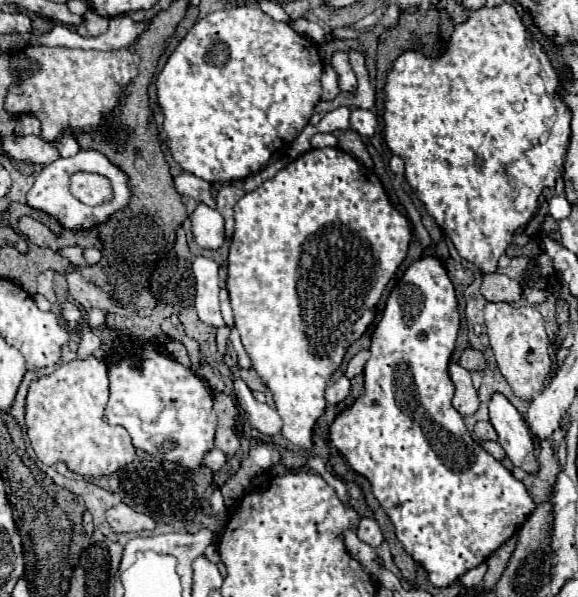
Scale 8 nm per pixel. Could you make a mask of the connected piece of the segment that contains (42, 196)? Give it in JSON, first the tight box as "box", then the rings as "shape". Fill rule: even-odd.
{"box":[26,149,132,231],"shape":[[[80,149],[74,157],[68,157],[68,159],[58,159],[50,165],[46,165],[40,175],[36,177],[36,183],[32,185],[32,189],[28,191],[26,195],[26,205],[30,205],[32,209],[40,209],[44,213],[48,213],[50,217],[54,217],[64,229],[72,229],[72,231],[88,231],[96,225],[102,225],[112,213],[120,211],[122,207],[128,205],[132,197],[132,191],[130,191],[130,183],[128,183],[128,175],[114,163],[108,161],[106,155],[102,155],[100,151],[84,151]],[[76,171],[90,171],[90,173],[100,173],[104,177],[110,179],[112,183],[112,189],[114,189],[114,197],[112,201],[100,205],[100,207],[88,207],[84,203],[80,203],[72,193],[70,193],[70,177],[72,173]]]}

